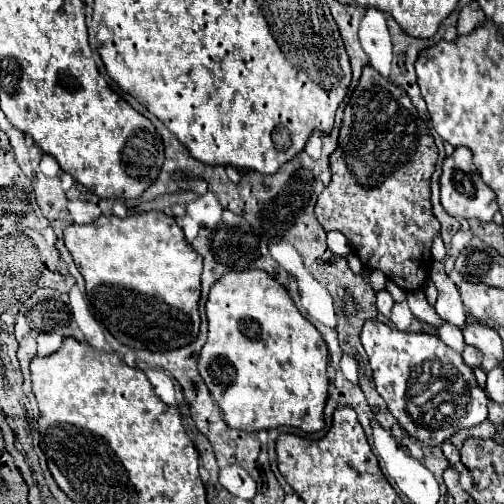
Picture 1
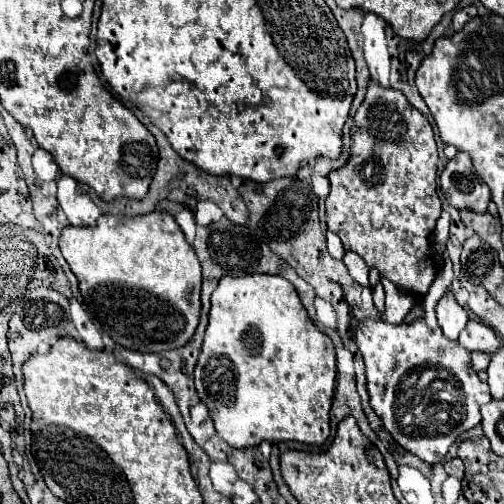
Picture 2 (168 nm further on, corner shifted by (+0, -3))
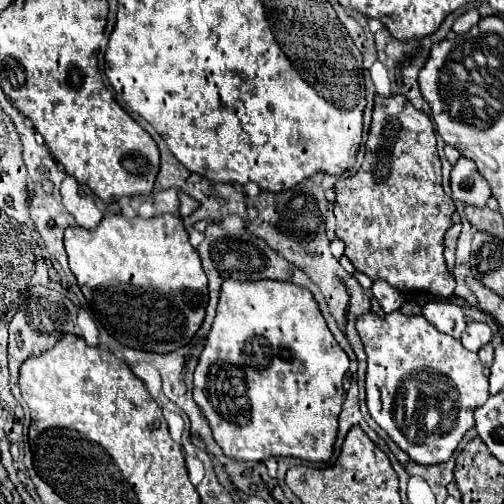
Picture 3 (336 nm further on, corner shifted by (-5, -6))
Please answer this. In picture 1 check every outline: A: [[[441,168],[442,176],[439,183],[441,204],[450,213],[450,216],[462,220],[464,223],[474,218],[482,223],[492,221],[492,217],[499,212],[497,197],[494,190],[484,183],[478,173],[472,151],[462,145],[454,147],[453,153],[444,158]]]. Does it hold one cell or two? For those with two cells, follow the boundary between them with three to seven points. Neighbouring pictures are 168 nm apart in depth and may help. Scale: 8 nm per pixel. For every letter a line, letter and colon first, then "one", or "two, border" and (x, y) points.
A: one

